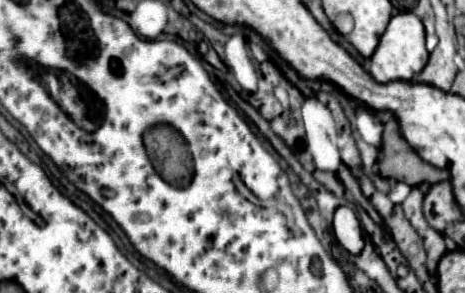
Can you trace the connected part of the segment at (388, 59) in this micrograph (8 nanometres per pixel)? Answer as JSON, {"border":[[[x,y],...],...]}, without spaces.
{"border":[[[397,13],[391,17],[385,33],[379,39],[379,45],[371,57],[371,67],[369,73],[373,75],[375,81],[379,83],[389,83],[389,81],[411,81],[413,75],[417,75],[429,59],[429,51],[425,49],[425,27],[421,19],[415,13]]]}

